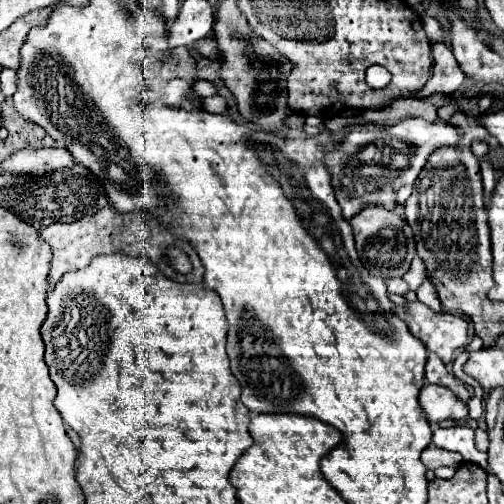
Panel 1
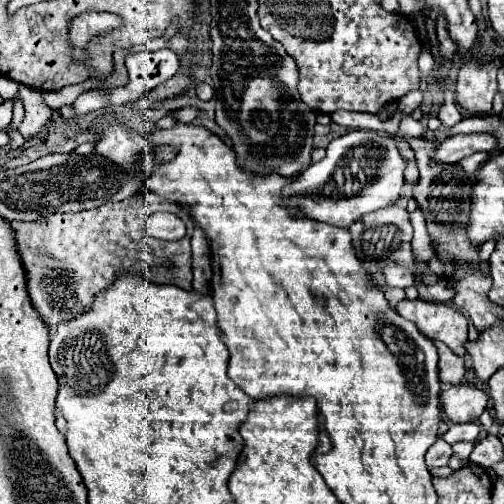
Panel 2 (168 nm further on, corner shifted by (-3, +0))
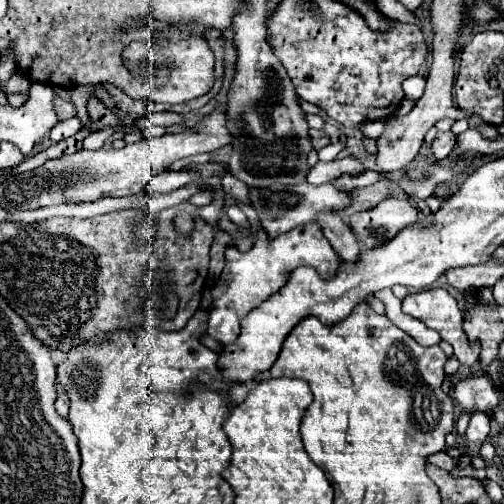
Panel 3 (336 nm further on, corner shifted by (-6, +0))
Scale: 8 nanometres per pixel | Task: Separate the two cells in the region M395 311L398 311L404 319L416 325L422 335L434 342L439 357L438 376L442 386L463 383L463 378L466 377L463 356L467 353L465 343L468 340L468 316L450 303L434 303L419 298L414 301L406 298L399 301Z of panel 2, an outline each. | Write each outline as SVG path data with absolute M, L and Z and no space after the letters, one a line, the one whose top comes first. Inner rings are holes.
M404 299L396 305L404 319L416 325L420 333L433 342L446 344L456 356L463 357L467 351L468 316L450 303L434 303L422 299Z
M434 342L434 346L437 349L439 357L438 376L442 386L451 386L463 383L463 378L466 377L463 357L456 356L444 343Z

